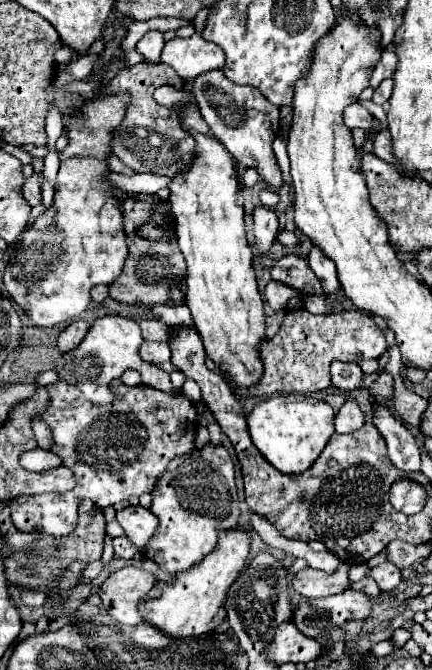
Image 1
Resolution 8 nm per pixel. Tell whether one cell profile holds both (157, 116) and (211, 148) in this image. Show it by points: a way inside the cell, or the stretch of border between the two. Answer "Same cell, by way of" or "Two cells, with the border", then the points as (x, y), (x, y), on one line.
Two cells, with the border (193, 160), (194, 140), (186, 134), (185, 130), (182, 130), (178, 115), (174, 114), (173, 110), (160, 106), (153, 98)

